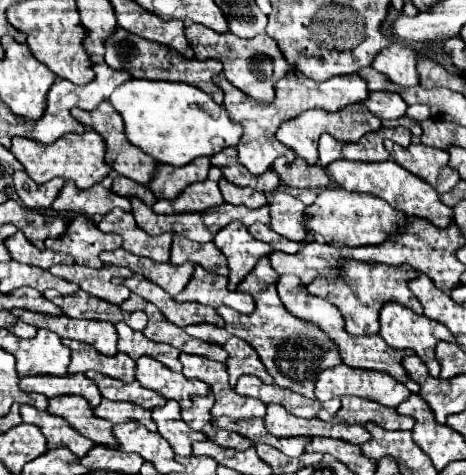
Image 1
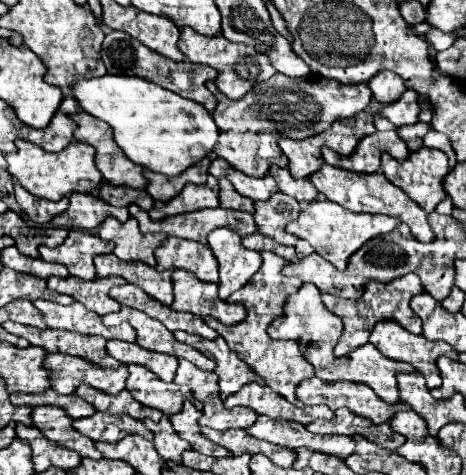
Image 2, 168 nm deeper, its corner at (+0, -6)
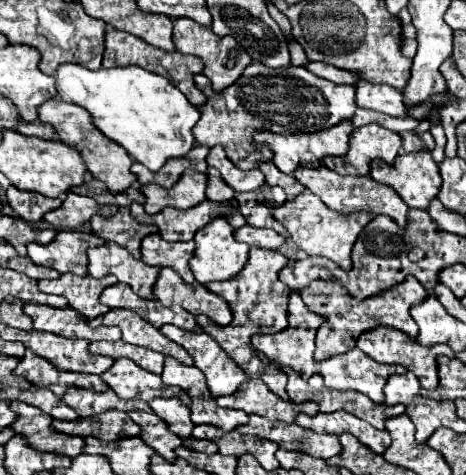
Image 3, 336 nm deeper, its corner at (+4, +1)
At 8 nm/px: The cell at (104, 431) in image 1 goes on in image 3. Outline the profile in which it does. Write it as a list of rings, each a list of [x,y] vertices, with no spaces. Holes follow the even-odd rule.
[[[13,401],[9,403],[11,411],[17,413],[17,419],[13,421],[11,429],[19,435],[23,435],[29,445],[37,451],[47,451],[55,455],[65,457],[77,457],[85,445],[81,437],[69,437],[63,433],[57,433],[51,429],[51,417],[47,413],[41,413],[41,409]]]

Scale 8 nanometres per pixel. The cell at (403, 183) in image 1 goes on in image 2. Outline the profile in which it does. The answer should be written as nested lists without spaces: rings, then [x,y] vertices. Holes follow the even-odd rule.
[[[323,164],[321,170],[313,172],[309,178],[315,184],[315,188],[321,194],[325,194],[327,200],[337,202],[337,204],[341,204],[343,208],[347,208],[351,212],[387,214],[387,216],[399,218],[403,224],[407,224],[417,240],[431,242],[435,238],[435,232],[431,230],[429,220],[427,220],[427,212],[423,208],[419,208],[415,204],[415,200],[405,194],[403,188],[391,184],[389,178],[383,176],[381,172],[377,172],[377,174],[357,174],[357,172],[349,172],[349,170],[341,170],[341,168],[333,168],[329,164]]]

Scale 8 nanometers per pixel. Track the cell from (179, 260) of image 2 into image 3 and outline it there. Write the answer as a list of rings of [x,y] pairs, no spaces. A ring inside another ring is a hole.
[[[149,235],[141,241],[141,261],[145,265],[157,265],[157,267],[171,267],[175,269],[181,279],[189,285],[195,281],[191,269],[189,269],[189,259],[193,255],[195,243],[167,243],[157,235]]]

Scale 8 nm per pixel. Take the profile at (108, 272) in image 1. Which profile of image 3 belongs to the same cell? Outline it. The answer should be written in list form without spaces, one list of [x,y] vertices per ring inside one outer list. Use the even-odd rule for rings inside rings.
[[[73,273],[61,275],[55,281],[39,281],[39,289],[51,295],[63,295],[71,309],[75,309],[83,319],[95,319],[107,313],[105,305],[99,303],[99,295],[105,287],[115,285],[117,277],[107,275],[103,279],[93,277],[77,277]]]

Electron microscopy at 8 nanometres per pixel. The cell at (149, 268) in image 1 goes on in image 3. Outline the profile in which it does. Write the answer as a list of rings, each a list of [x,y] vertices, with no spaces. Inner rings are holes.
[[[107,241],[101,247],[91,247],[89,257],[89,275],[101,279],[105,275],[115,275],[119,283],[129,285],[141,299],[153,297],[153,281],[157,279],[159,269],[143,265],[127,249],[121,249],[115,241]]]

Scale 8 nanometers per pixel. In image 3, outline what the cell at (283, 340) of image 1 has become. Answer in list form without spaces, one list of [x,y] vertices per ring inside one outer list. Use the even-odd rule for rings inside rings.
[[[251,247],[249,249],[249,261],[245,263],[245,267],[227,281],[211,281],[205,287],[223,297],[233,313],[233,321],[227,327],[219,327],[219,325],[207,325],[205,333],[209,333],[219,347],[249,375],[249,377],[259,377],[267,383],[267,387],[277,393],[283,401],[287,401],[287,391],[285,391],[285,383],[287,377],[283,371],[279,371],[277,363],[263,363],[251,349],[251,335],[261,333],[261,325],[268,322],[267,320],[285,320],[287,317],[287,308],[289,303],[289,289],[285,289],[285,285],[281,285],[279,281],[279,271],[287,265],[287,259],[279,253],[279,251],[271,251],[271,249],[261,249],[261,247]]]

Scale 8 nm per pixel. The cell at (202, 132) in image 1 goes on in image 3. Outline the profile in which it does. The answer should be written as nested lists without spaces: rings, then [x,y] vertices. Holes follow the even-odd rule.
[[[65,63],[55,73],[57,95],[65,103],[75,103],[89,111],[93,125],[111,141],[121,145],[135,161],[151,171],[159,171],[167,159],[183,157],[193,147],[193,125],[199,119],[197,107],[163,79],[141,67],[115,67],[91,71],[77,63]]]

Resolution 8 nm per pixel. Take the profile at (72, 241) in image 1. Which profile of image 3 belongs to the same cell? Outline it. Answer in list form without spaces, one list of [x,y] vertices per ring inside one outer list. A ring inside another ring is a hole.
[[[59,231],[49,245],[27,245],[27,257],[35,265],[51,267],[59,273],[75,273],[79,277],[87,275],[87,249],[103,245],[101,237],[93,233],[79,231]]]

